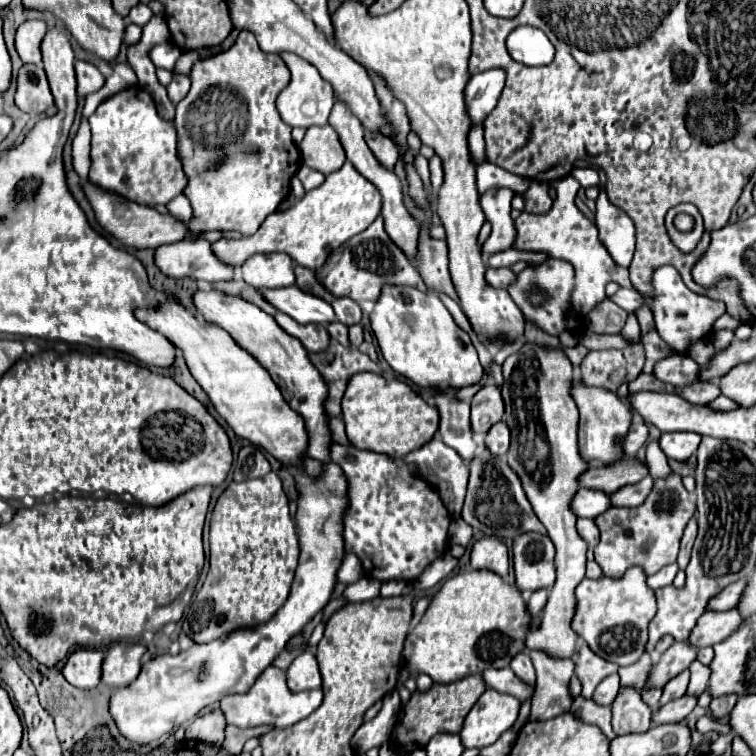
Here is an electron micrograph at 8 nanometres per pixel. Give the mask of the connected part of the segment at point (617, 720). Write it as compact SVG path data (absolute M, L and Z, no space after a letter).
M633 689L619 691L613 703L613 731L617 735L643 733L651 727L651 709Z

